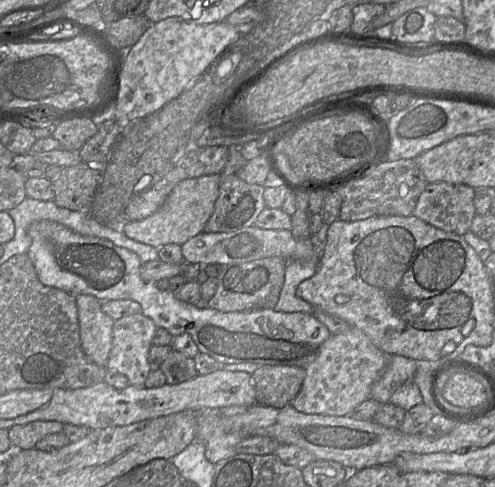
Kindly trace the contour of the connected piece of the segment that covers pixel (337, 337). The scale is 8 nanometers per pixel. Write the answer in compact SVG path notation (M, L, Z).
M356 327L331 334L320 347L316 359L305 367L301 389L290 405L306 414L350 415L360 403L371 397L372 386L385 370L388 355L392 354L384 353Z

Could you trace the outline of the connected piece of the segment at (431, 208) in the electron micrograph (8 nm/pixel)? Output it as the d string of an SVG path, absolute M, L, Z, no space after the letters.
M428 183L414 208L414 216L441 230L463 236L476 215L475 189L464 184Z

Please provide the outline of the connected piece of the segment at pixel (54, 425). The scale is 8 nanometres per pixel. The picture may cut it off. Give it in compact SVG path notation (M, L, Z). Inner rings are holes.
M33 421L23 425L15 425L8 429L12 447L16 449L32 449L45 436L62 432L64 424L59 421Z

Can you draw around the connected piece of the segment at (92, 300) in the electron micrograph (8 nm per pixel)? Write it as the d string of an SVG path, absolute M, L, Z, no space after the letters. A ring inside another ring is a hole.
M89 294L74 295L78 309L81 347L97 365L106 366L112 348L114 320L101 309L101 301Z

